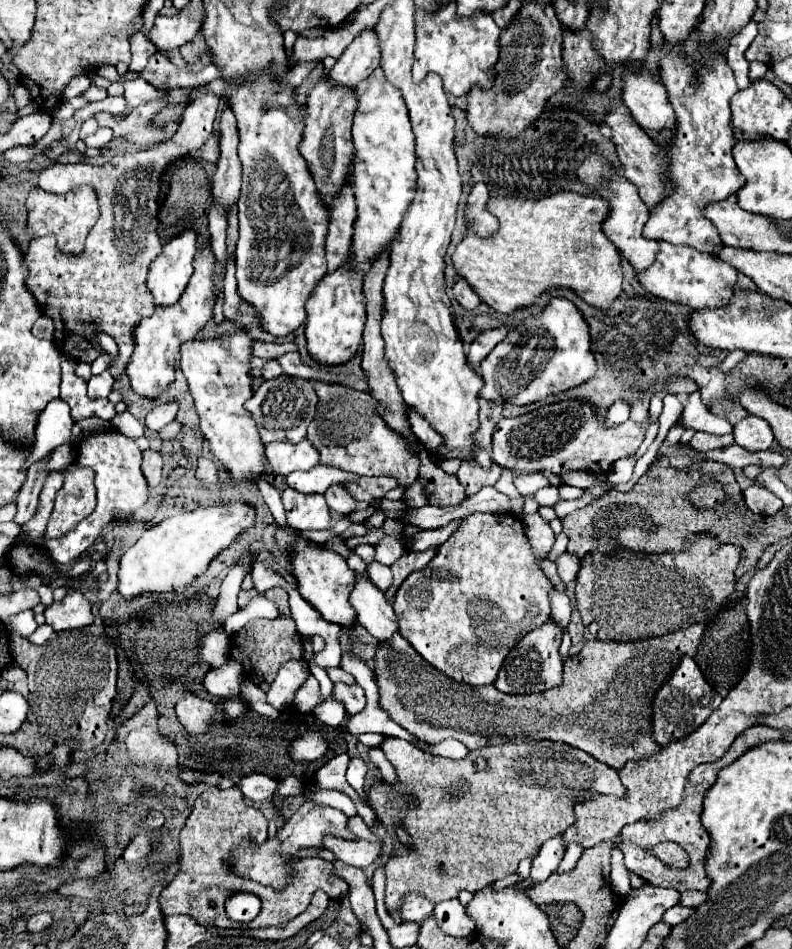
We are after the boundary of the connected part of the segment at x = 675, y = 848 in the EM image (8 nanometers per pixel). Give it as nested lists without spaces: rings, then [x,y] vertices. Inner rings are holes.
[[[667,841],[663,843],[663,849],[653,849],[653,855],[657,859],[661,859],[667,867],[673,867],[673,869],[687,869],[687,863],[689,863],[689,857],[687,853],[673,841]]]

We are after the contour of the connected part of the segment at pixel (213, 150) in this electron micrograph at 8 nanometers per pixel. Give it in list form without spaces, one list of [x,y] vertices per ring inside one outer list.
[[[211,133],[211,137],[201,145],[201,159],[207,163],[217,163],[219,161],[219,135]]]

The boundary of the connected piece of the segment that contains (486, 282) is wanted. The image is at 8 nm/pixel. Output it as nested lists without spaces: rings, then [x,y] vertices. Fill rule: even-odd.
[[[555,193],[543,199],[491,199],[491,213],[497,215],[501,227],[495,237],[479,241],[473,233],[467,233],[465,239],[457,245],[453,255],[455,271],[479,293],[479,297],[499,313],[515,313],[537,303],[543,293],[553,289],[571,289],[585,303],[597,309],[611,309],[613,301],[621,295],[623,273],[621,273],[621,255],[613,249],[613,243],[603,233],[603,221],[611,213],[611,207],[605,199],[579,193]]]

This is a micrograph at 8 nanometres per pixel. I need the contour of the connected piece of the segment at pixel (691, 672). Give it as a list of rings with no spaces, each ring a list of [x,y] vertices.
[[[683,657],[681,665],[673,673],[673,677],[667,681],[667,685],[661,687],[653,701],[653,711],[655,711],[655,721],[653,721],[653,733],[659,745],[669,745],[673,741],[679,741],[693,731],[697,731],[707,717],[719,707],[721,695],[703,679],[697,663],[691,657]]]

